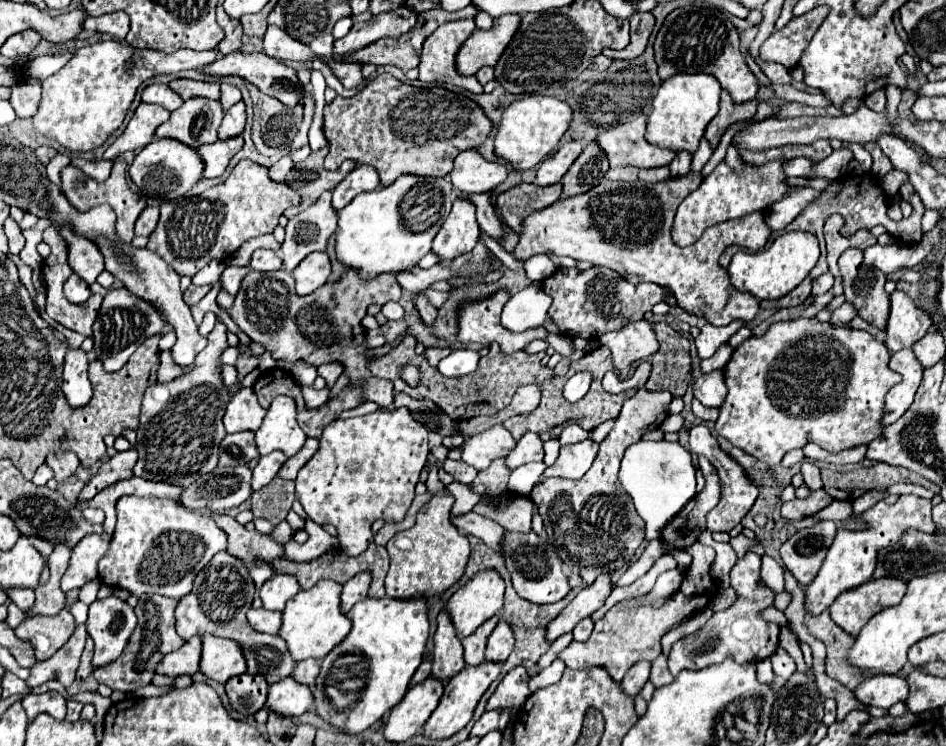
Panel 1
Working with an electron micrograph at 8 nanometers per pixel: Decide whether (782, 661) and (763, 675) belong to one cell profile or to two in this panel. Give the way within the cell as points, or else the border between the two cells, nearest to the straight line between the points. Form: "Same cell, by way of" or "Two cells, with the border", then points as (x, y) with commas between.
Two cells, with the border (769, 658), (771, 663), (773, 664), (773, 673), (775, 673), (777, 681)

